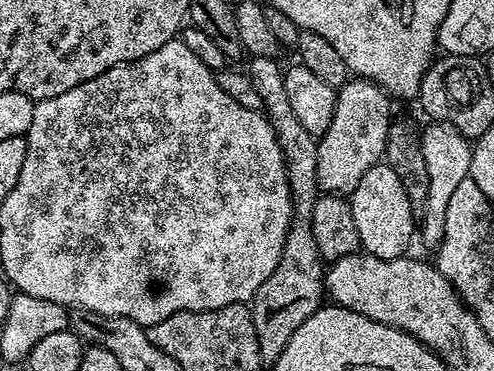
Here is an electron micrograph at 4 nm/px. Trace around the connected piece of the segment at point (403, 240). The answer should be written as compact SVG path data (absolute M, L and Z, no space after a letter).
M386 162L373 165L369 174L357 182L357 190L350 193L349 199L362 251L382 260L392 260L408 251L411 235L414 237L417 232L417 212L411 207L409 194L405 194L401 178L393 174Z

